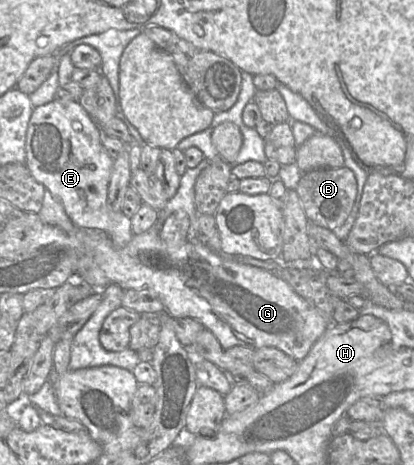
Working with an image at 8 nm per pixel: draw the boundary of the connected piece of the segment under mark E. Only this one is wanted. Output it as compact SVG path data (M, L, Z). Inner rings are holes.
M57 96L49 103L34 107L32 111L25 138L24 163L32 176L62 203L65 212L77 227L103 230L109 235L116 248L123 248L134 234L131 219L121 210L115 210L108 202L108 186L114 159L104 149L101 137L101 128L79 102Z

